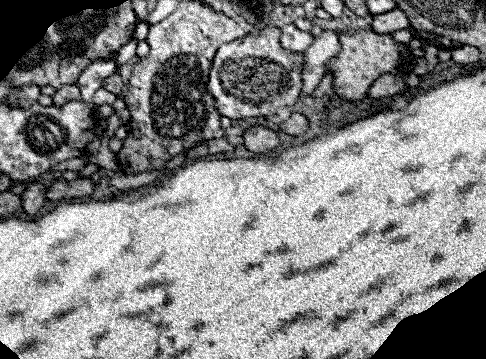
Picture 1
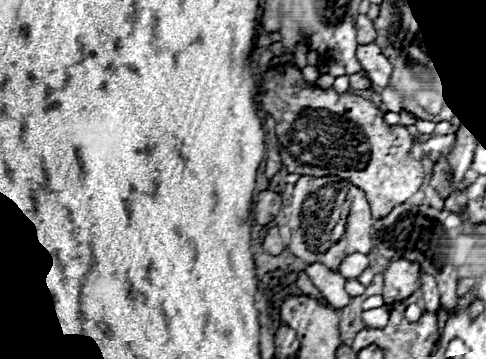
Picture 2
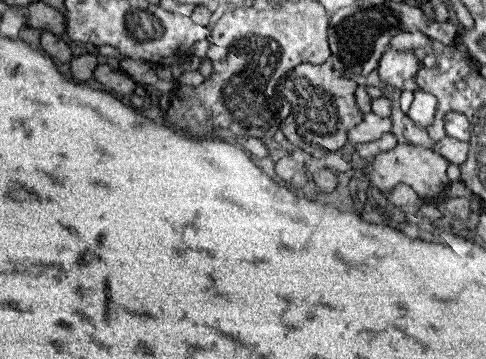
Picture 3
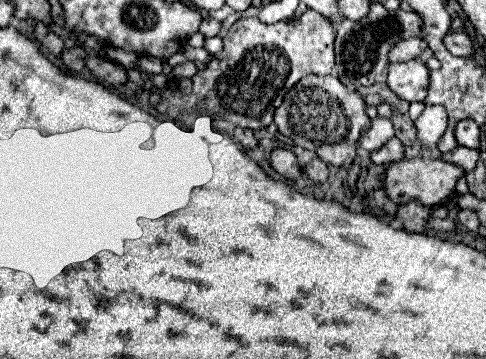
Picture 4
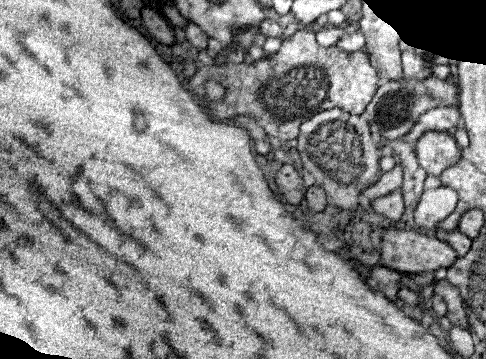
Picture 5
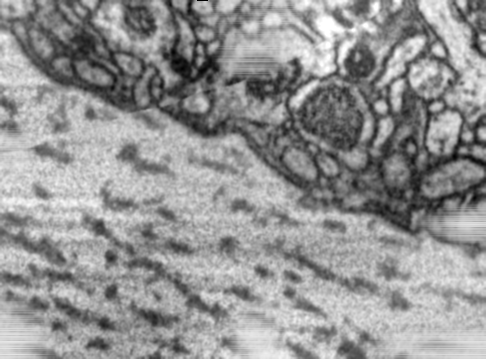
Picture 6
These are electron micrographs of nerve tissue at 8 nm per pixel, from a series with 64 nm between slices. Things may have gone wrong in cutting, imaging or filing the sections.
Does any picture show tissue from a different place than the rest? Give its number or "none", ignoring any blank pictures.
none

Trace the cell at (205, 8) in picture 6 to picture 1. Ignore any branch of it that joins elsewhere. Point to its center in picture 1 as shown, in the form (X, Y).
(92, 80)

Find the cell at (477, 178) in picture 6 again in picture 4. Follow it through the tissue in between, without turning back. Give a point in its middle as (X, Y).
(433, 183)

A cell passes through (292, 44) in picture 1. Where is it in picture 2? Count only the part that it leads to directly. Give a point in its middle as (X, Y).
(350, 268)

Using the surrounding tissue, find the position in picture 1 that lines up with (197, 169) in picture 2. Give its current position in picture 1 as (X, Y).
(243, 217)

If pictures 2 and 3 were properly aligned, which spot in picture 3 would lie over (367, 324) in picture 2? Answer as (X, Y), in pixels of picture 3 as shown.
(424, 113)

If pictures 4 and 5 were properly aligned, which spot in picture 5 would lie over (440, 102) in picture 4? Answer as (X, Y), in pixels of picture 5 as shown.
(455, 182)

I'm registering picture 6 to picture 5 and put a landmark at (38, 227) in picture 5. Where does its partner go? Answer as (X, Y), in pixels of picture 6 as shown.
(82, 296)

